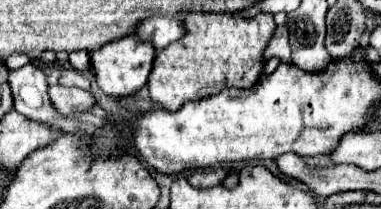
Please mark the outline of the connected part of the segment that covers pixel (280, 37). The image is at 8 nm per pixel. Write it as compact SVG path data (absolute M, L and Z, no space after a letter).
M282 25L282 27L276 27L272 39L268 41L266 49L264 49L264 57L270 59L270 57L278 57L282 63L290 63L290 45L288 45L288 27Z

